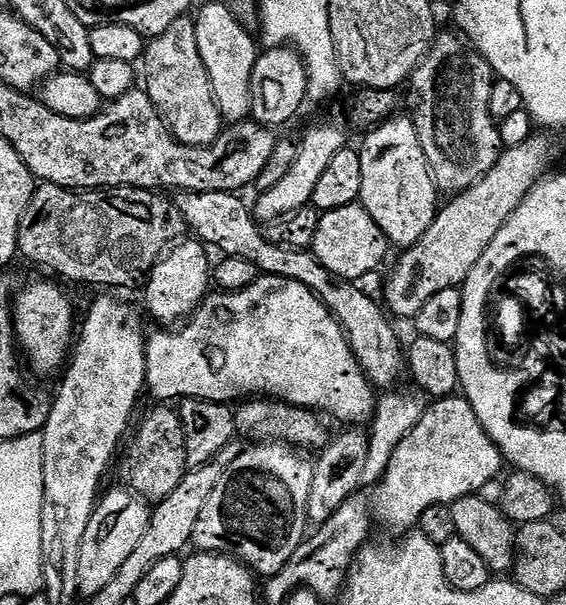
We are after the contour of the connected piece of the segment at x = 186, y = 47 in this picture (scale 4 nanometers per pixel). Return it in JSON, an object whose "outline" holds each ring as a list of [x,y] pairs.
{"outline":[[[177,19],[164,33],[153,36],[146,44],[140,63],[146,66],[146,96],[166,122],[166,128],[185,147],[211,147],[222,135],[224,120],[212,93],[212,81],[204,57],[200,57],[196,45],[194,19]]]}

